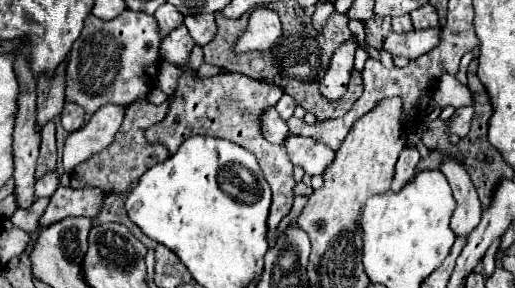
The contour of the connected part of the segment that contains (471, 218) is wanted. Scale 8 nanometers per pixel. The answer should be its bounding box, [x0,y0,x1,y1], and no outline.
[442,164,480,236]

